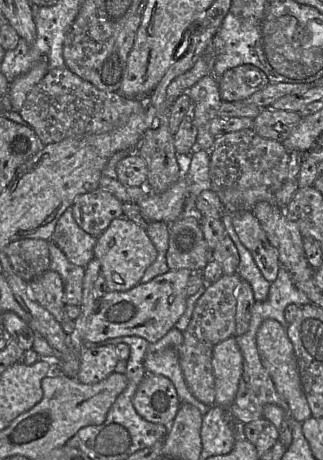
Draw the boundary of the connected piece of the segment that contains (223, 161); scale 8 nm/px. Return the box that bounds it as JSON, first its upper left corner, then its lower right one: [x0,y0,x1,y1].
[209,129,289,213]

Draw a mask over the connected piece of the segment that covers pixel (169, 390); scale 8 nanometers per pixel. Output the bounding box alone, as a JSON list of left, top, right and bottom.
[133,374,180,426]

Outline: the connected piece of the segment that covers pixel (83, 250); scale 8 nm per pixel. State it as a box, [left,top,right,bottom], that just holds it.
[50,207,97,268]

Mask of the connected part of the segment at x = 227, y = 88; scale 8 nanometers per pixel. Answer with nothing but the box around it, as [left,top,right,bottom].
[219,64,269,101]

